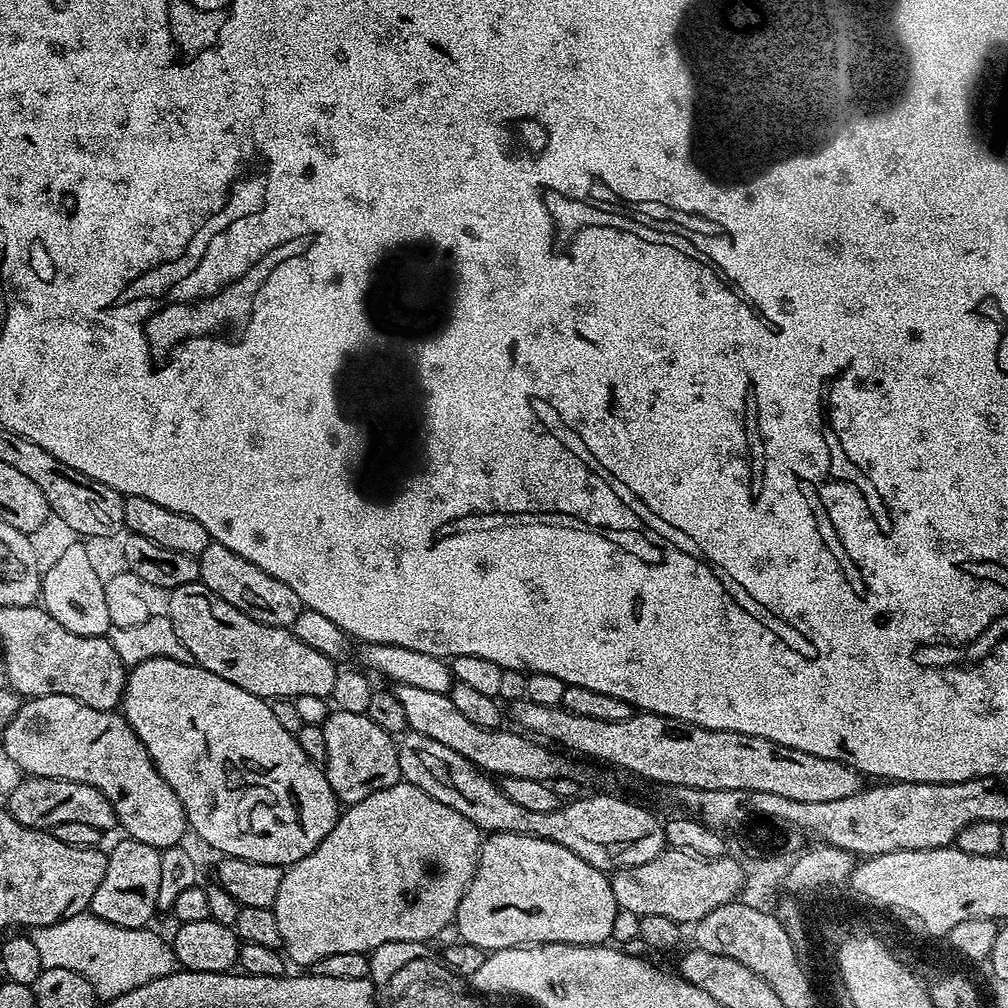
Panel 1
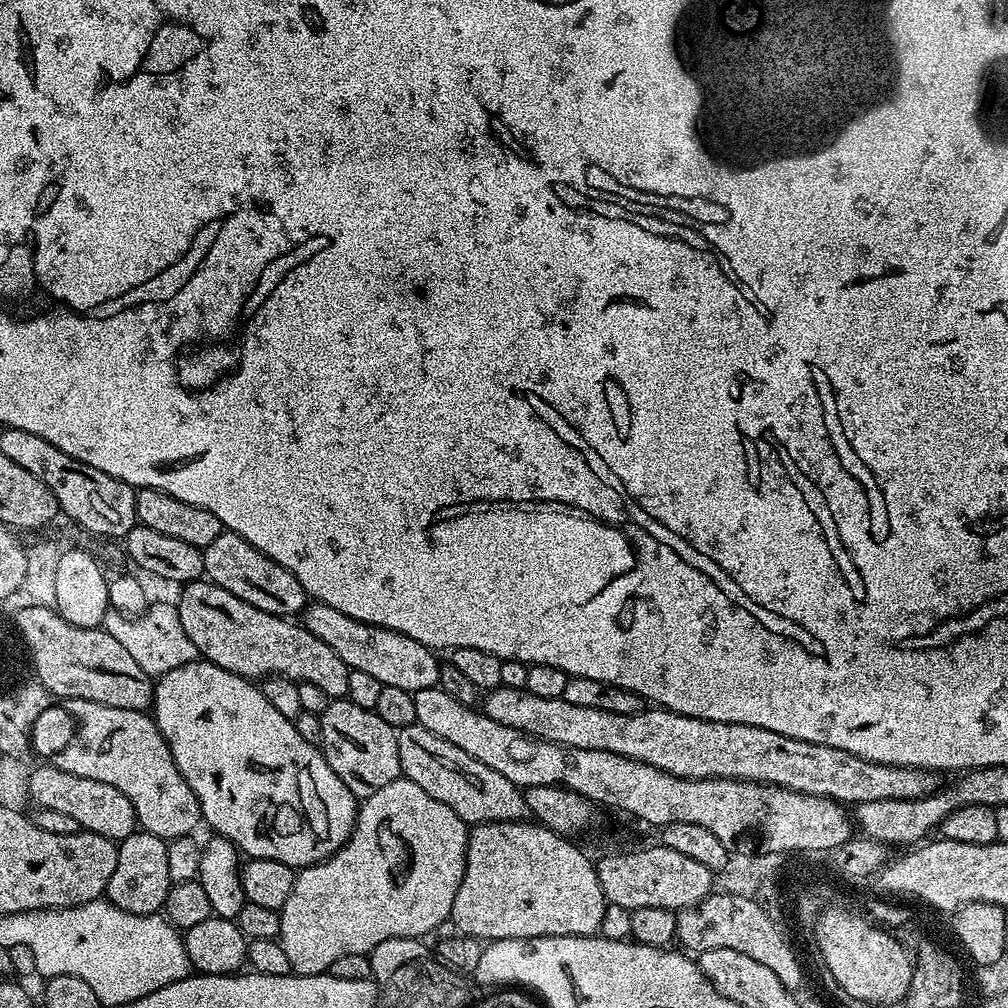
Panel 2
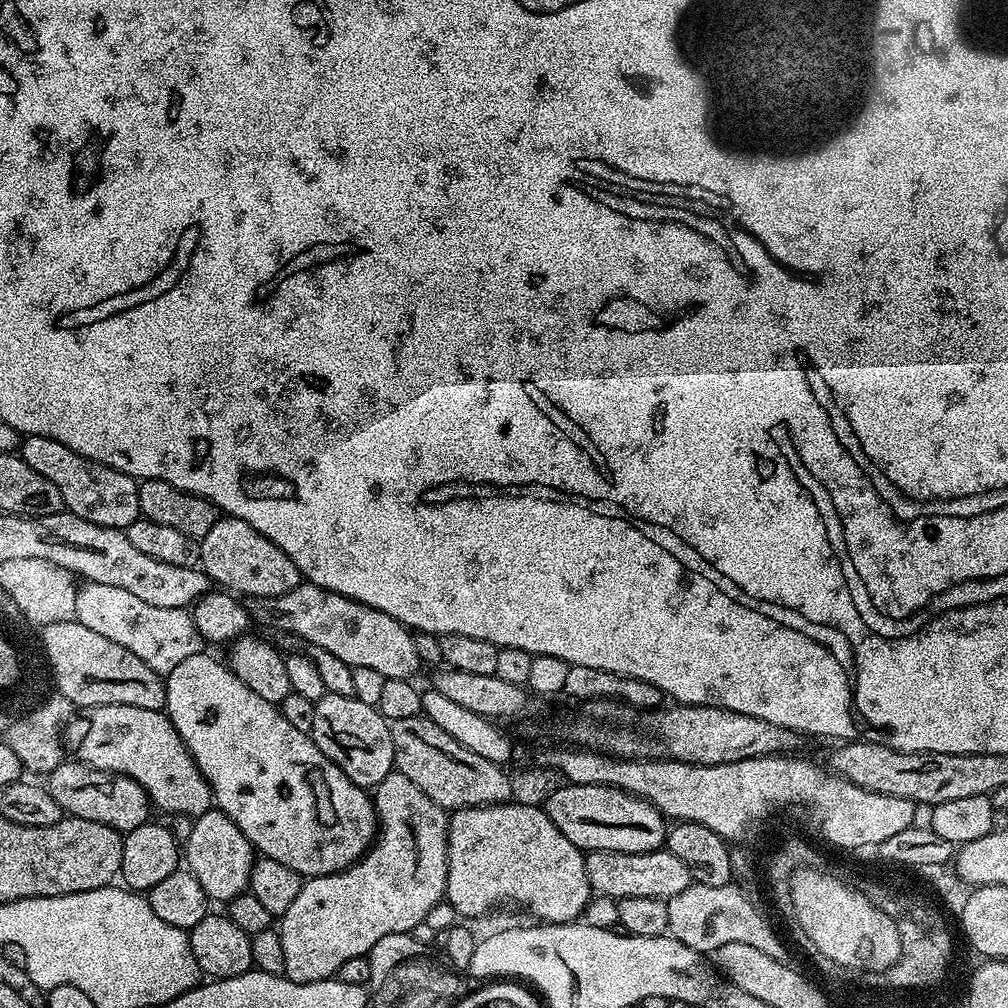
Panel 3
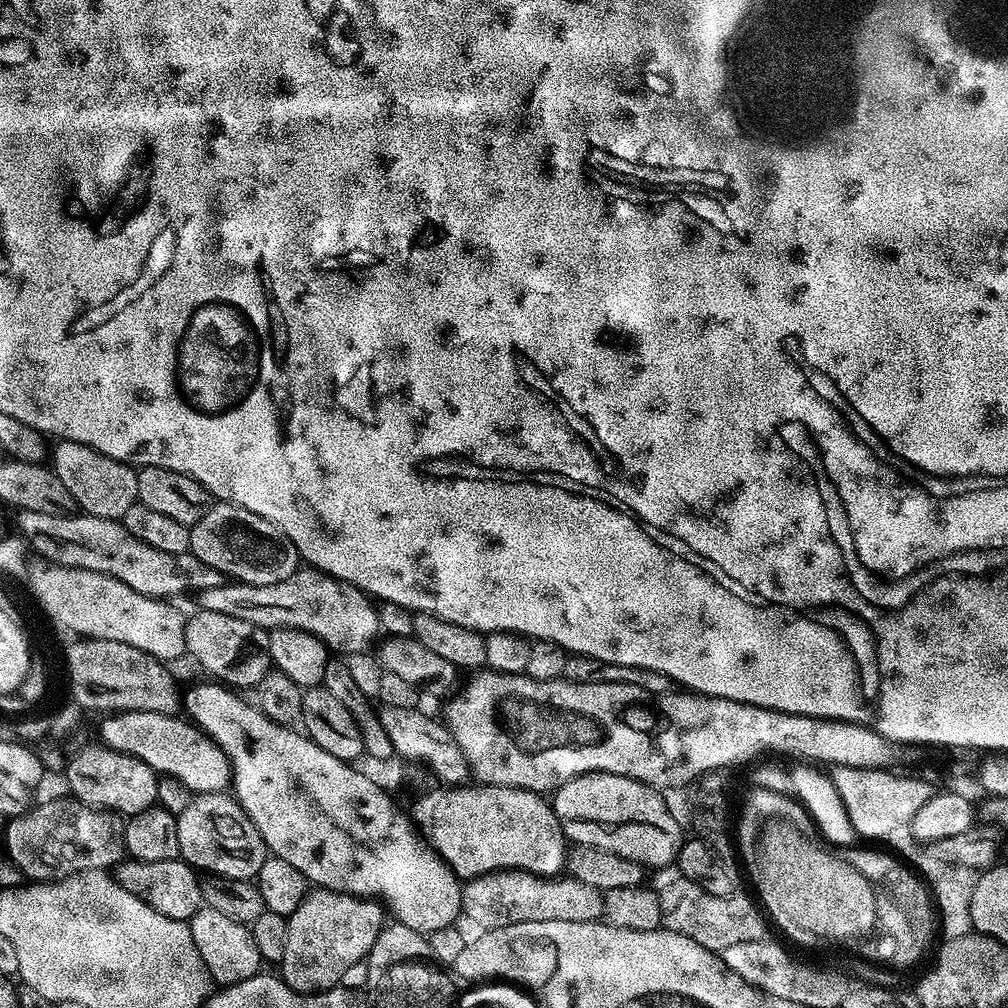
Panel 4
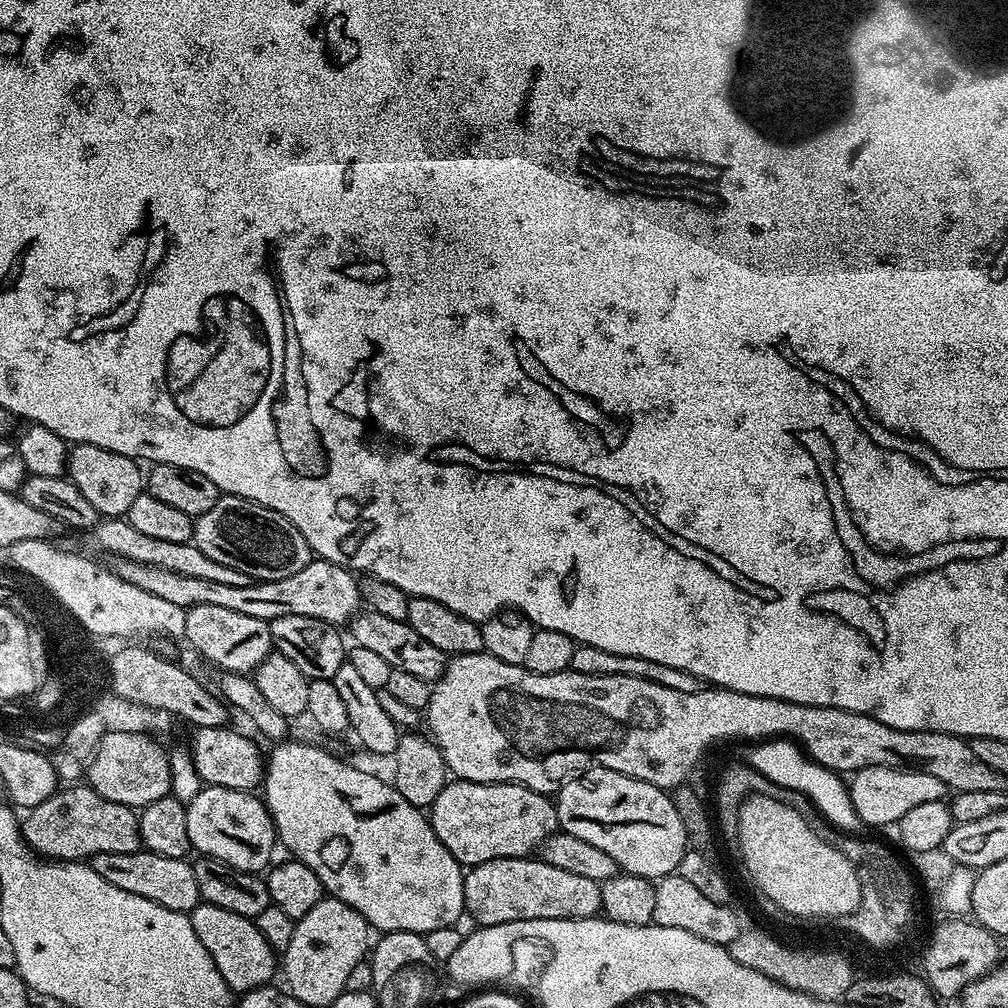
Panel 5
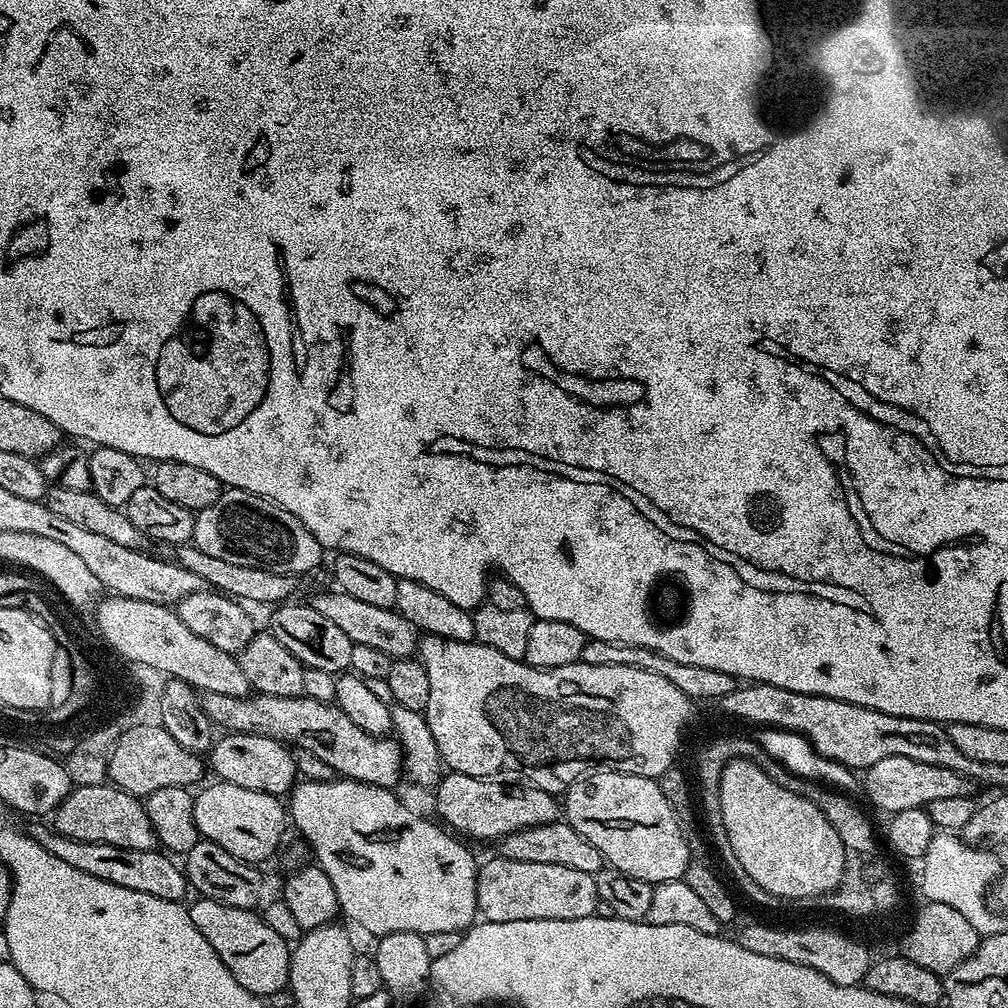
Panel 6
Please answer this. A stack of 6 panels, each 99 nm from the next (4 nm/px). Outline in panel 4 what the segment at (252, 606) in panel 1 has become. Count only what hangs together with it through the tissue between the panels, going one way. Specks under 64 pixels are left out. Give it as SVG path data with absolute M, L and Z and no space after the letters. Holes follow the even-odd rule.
M213 503L210 514L206 514L202 522L191 525L191 530L191 555L237 584L270 586L290 578L290 574L302 567L294 542L290 542L274 522L266 522L266 518L250 514L250 510L237 504Z

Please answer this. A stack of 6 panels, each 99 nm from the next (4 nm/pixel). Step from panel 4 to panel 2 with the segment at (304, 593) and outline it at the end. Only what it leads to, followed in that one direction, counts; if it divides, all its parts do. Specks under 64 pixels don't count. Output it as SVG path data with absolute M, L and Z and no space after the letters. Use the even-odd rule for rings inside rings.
M319 602L309 603L303 609L302 623L312 631L314 638L322 638L322 642L326 642L350 670L363 670L378 678L380 684L398 686L413 694L438 685L441 661L436 660L437 653L422 646L422 642L414 642L414 638L406 638L406 634L358 622L342 614L342 610L334 610L334 606Z

